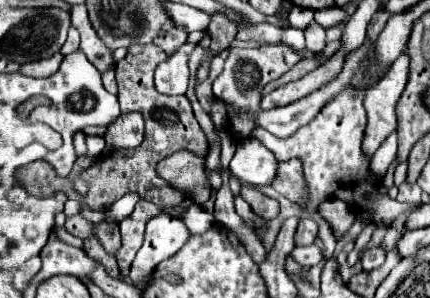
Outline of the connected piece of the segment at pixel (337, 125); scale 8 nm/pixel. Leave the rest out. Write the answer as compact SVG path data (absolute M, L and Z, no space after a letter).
M353 86L345 88L343 92L335 94L309 124L299 128L287 140L269 136L269 132L263 132L263 128L255 130L255 136L265 144L265 148L269 148L277 156L279 162L287 162L291 158L301 160L307 178L307 192L309 192L309 202L303 206L303 212L317 214L319 202L327 198L345 200L355 208L357 204L367 202L365 194L371 194L375 190L385 192L381 180L369 170L369 158L363 156L361 152L363 128L367 120L363 98L365 98L363 92L355 92Z

